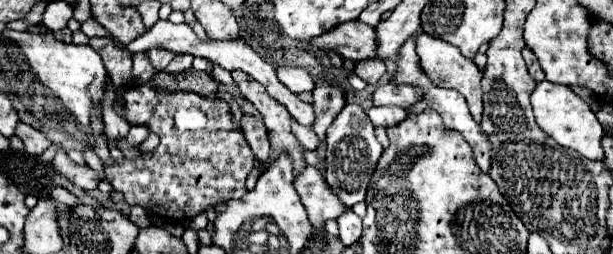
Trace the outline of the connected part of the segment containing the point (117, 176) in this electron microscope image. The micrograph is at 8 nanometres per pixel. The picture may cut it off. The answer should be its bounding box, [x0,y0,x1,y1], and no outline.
[103,81,255,223]

